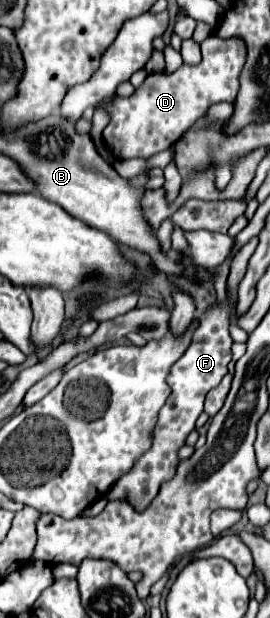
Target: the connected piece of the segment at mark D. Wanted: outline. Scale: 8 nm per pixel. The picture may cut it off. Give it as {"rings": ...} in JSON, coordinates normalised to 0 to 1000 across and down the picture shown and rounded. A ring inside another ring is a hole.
{"rings":[[[781,55],[744,68],[744,84],[752,84],[752,97],[730,107],[678,104],[663,113],[648,113],[633,120],[619,120],[619,117],[552,120],[537,126],[537,133],[485,155],[470,155],[470,159],[433,155],[411,165],[411,172],[404,172],[411,197],[381,210],[381,230],[396,233],[396,239],[411,243],[411,249],[426,256],[552,256],[581,246],[604,246],[737,188],[752,188],[752,181],[767,181],[774,172],[811,168],[811,165],[870,165],[878,149],[885,149],[885,120],[907,104],[907,71],[885,61],[833,65],[833,61],[811,61],[804,55]]]}

